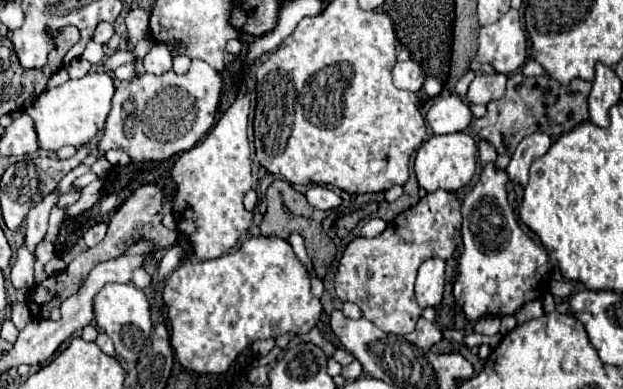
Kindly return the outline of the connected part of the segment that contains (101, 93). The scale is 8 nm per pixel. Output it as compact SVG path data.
M90 71L82 79L70 79L64 85L58 85L38 95L38 99L32 103L30 109L26 109L26 113L34 121L40 149L58 151L64 145L80 147L88 143L98 133L98 129L104 127L112 95L114 95L114 83L110 75L104 71Z

